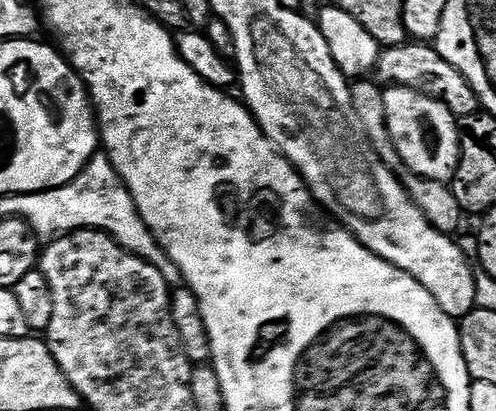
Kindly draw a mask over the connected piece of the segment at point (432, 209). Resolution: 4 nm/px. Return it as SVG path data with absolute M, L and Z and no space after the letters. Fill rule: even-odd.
M358 79L351 84L351 103L354 105L354 111L362 121L363 128L366 129L367 136L370 137L375 151L382 157L382 161L390 170L395 172L400 182L411 195L425 217L435 228L448 234L455 234L464 218L464 212L458 205L457 198L454 197L451 186L442 182L430 181L429 178L422 178L421 175L414 174L398 157L398 149L394 149L394 141L390 137L390 129L386 125L386 109L383 88L373 80Z

